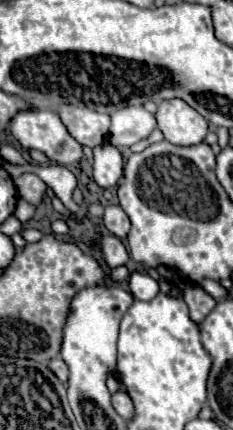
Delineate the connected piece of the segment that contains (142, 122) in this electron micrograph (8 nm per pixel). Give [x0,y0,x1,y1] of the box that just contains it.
[110,107,156,147]

